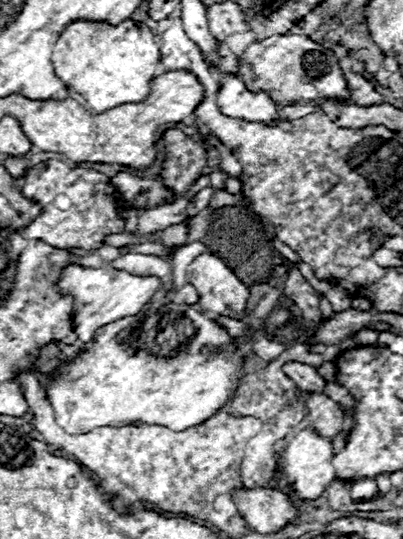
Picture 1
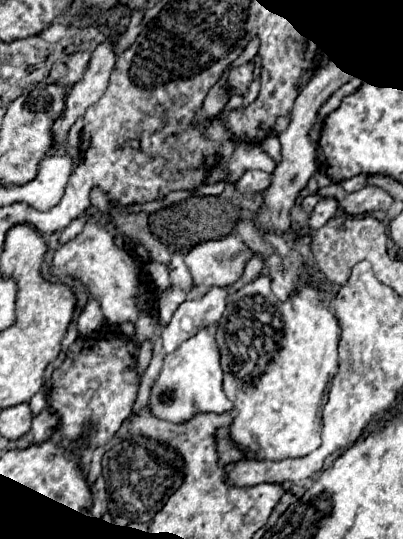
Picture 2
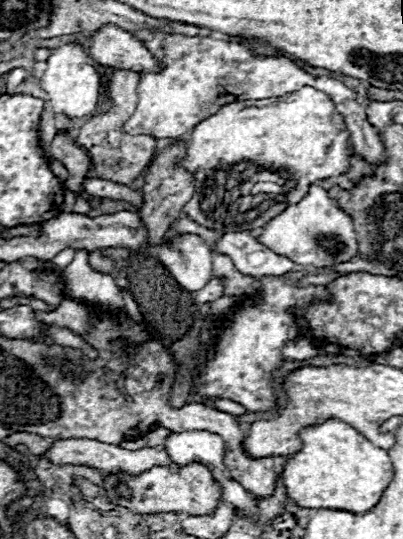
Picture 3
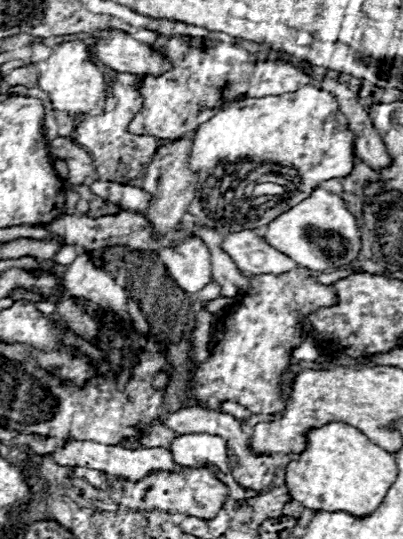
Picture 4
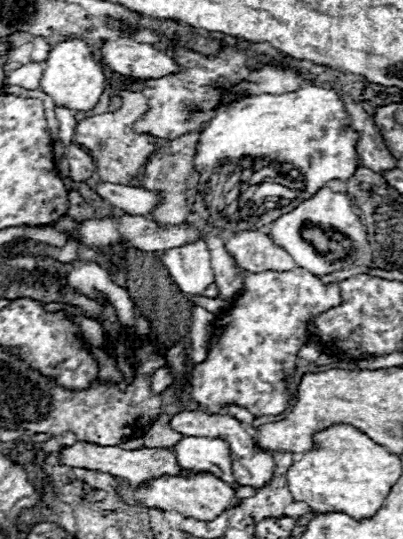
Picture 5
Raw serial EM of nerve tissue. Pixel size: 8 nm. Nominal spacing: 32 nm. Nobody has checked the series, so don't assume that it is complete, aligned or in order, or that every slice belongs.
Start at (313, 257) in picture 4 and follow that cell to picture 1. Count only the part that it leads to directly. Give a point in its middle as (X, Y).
(101, 295)

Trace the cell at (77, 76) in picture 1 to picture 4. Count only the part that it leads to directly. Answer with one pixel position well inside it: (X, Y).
(342, 471)

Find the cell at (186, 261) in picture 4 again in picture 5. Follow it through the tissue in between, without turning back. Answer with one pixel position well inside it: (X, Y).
(191, 267)

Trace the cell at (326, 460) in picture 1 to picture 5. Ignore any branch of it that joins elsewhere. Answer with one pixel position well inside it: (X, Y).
(73, 77)

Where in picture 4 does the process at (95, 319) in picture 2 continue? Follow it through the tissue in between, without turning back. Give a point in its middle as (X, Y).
(309, 352)

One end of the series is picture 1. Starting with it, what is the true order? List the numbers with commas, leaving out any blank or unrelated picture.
1, 2, 3, 4, 5

